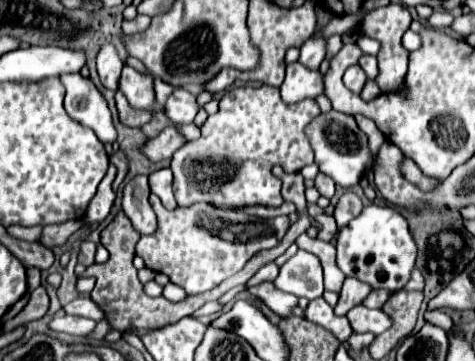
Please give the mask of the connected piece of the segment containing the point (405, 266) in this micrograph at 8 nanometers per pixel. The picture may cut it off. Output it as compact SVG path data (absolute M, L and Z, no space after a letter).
M378 204L364 206L362 214L340 230L336 250L336 266L344 272L346 278L358 278L360 282L370 284L372 290L384 288L390 292L398 292L406 286L418 252L406 218L396 208Z

